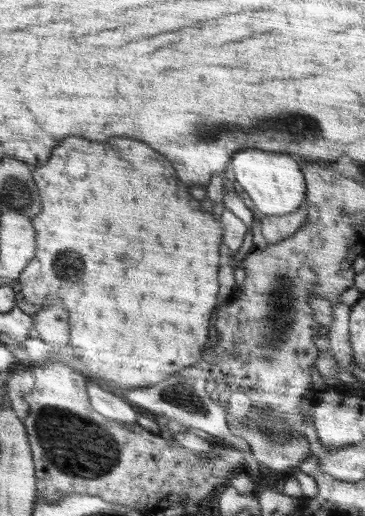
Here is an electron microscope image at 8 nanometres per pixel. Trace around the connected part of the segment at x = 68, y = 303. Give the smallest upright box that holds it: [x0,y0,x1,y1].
[18,138,223,388]

